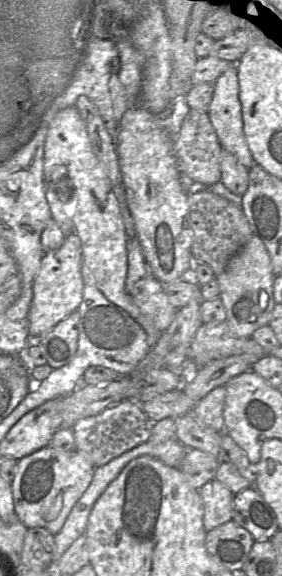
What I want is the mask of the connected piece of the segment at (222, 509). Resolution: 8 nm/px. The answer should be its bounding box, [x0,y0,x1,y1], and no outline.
[199,478,232,532]

